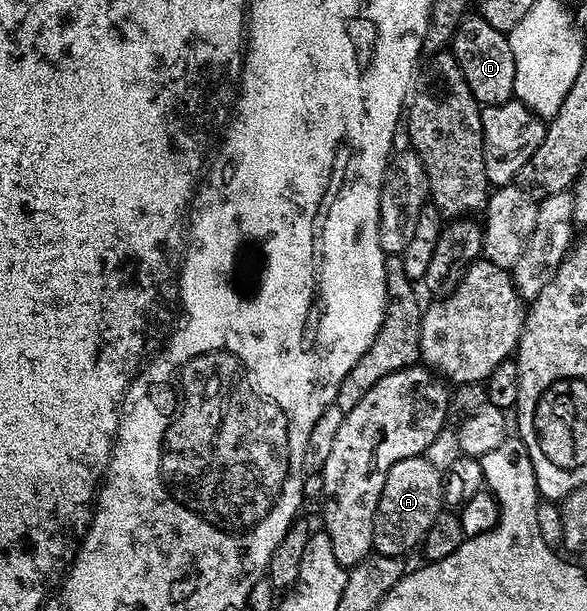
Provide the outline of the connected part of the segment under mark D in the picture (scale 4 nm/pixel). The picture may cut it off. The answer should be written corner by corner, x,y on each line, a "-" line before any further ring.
466,16
453,37
451,52
456,56
459,68
463,68
463,76
467,76
467,84
475,100
482,107
501,106
514,101
515,52
511,52
506,31
491,28
491,24
480,16

